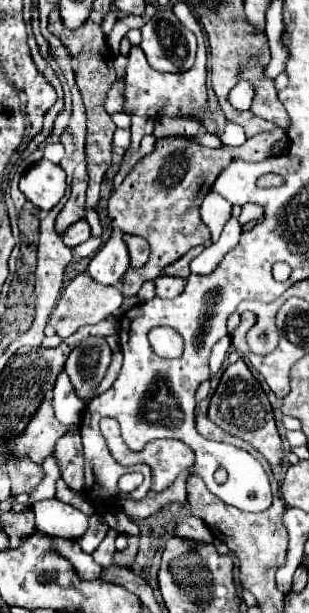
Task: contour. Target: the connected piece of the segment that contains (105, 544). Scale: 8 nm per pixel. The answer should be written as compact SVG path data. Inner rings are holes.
M110 529L108 535L104 537L104 541L98 545L98 549L92 553L92 557L94 557L96 563L100 563L100 565L112 565L112 561L114 561L114 553L116 553L116 547L114 547L114 539L116 539L116 535L118 535L118 531Z

